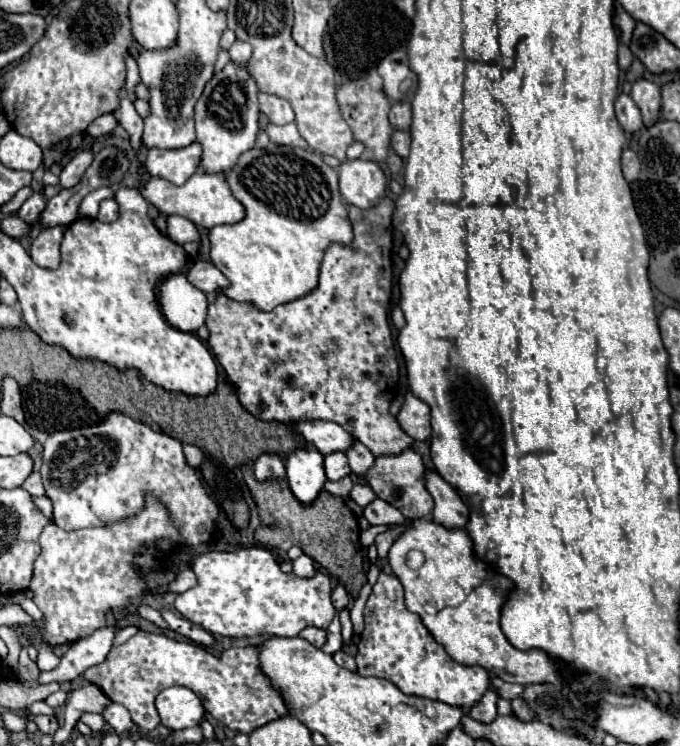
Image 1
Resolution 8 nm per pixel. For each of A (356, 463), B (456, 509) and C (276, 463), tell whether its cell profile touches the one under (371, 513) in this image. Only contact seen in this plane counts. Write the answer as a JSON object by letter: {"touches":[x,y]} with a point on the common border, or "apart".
{"A":"apart","B":"apart","C":"apart"}

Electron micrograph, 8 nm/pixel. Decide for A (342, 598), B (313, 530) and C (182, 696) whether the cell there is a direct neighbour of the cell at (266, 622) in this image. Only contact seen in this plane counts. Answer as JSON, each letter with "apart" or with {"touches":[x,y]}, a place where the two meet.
{"A":{"touches":[332,602]},"B":{"touches":[266,547]},"C":"apart"}

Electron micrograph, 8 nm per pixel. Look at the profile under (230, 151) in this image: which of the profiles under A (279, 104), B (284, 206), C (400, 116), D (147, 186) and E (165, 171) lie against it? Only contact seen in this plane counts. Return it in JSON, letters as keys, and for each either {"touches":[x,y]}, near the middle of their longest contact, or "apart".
{"A":{"touches":[258,103]},"B":{"touches":[237,159]},"C":"apart","D":{"touches":[210,173]},"E":{"touches":[201,152]}}

